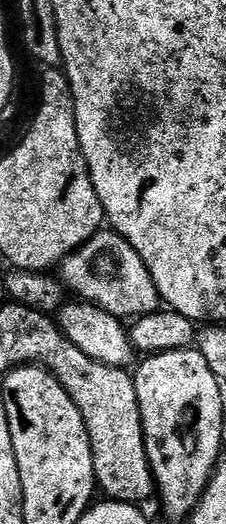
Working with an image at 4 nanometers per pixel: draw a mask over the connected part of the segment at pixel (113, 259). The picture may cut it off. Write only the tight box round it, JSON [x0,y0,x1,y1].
[60,230,162,318]

